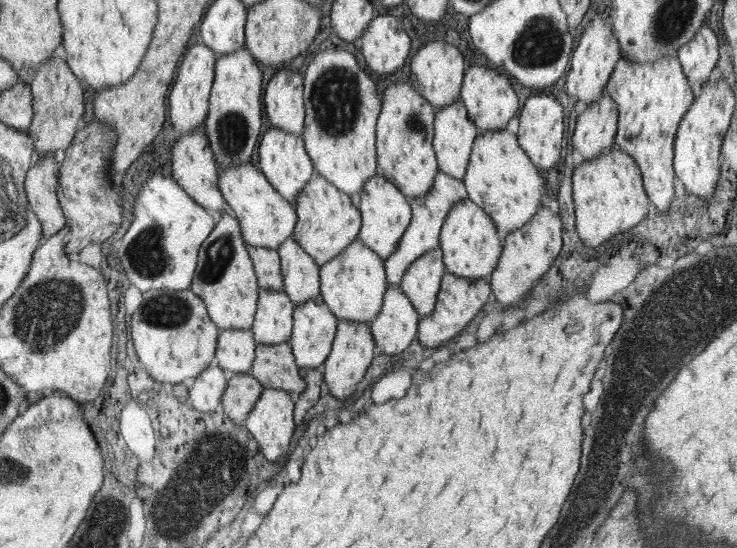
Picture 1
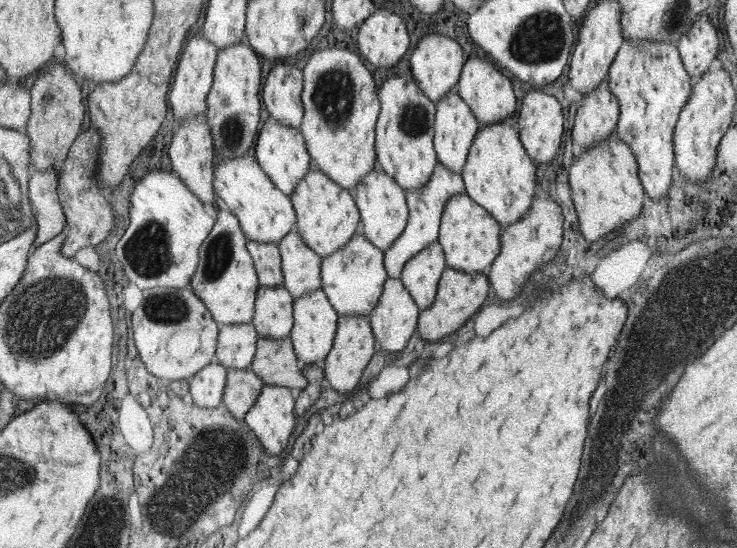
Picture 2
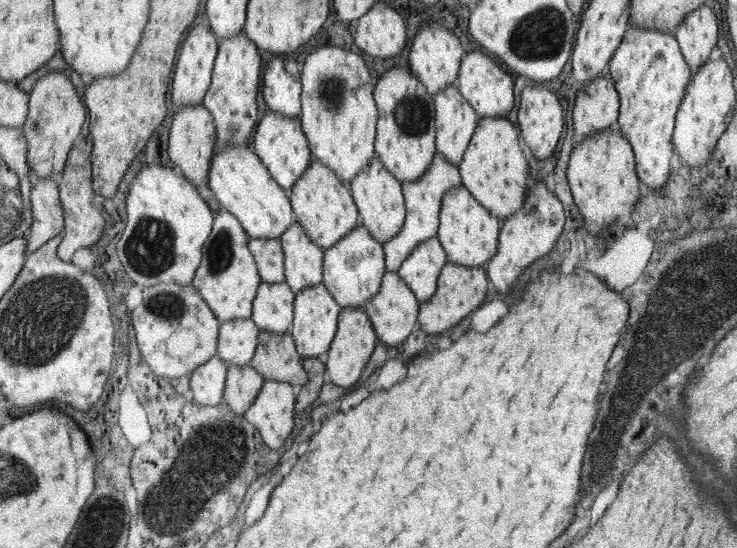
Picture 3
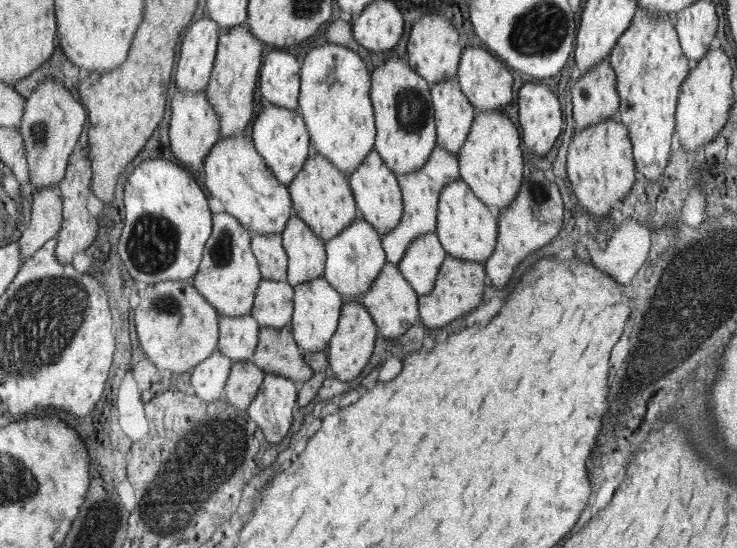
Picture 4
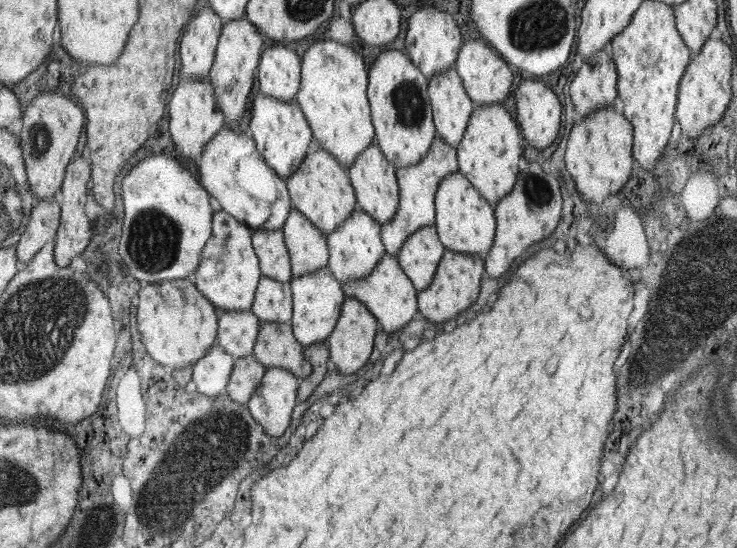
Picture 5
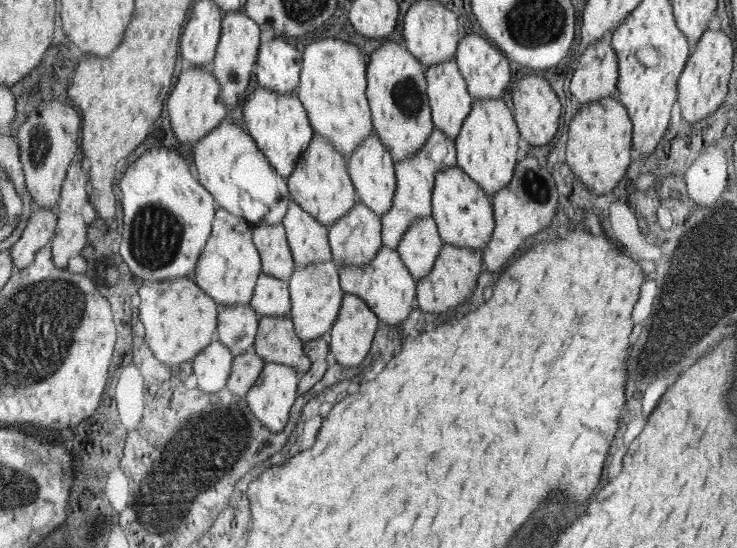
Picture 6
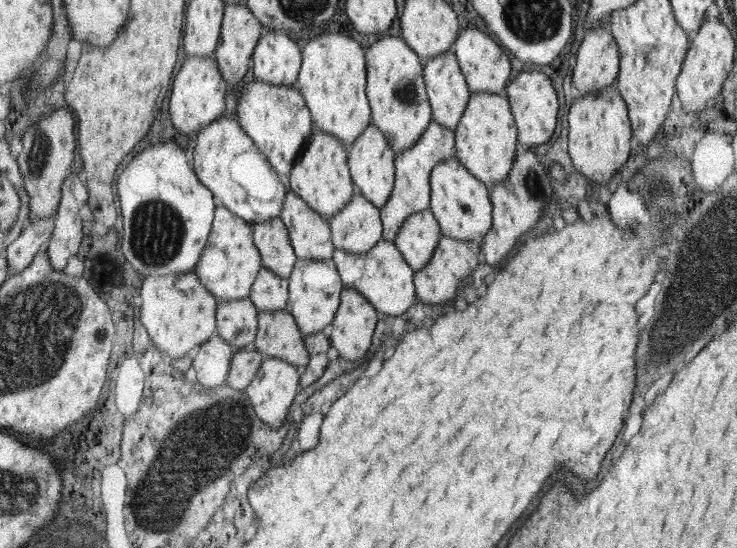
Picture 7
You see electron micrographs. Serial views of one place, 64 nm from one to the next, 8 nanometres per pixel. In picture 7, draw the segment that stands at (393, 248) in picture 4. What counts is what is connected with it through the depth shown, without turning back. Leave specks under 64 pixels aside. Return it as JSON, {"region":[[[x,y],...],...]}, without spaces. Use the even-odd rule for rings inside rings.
{"region":[[[430,121],[428,130],[422,135],[422,138],[418,139],[416,144],[400,153],[396,153],[396,182],[390,198],[380,210],[384,221],[386,240],[389,242],[395,240],[402,224],[410,218],[410,215],[430,208],[430,199],[432,198],[430,175],[433,174],[434,167],[438,166],[438,163],[456,156],[456,152],[455,131],[436,123],[436,121]]]}

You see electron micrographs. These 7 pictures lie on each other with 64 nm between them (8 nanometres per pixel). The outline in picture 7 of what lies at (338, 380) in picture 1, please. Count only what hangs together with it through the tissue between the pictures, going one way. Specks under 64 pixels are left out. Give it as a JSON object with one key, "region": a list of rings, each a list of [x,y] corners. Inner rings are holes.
{"region":[[[344,287],[341,304],[330,326],[331,346],[346,360],[364,358],[370,348],[370,340],[376,328],[376,310],[362,293],[350,287]]]}

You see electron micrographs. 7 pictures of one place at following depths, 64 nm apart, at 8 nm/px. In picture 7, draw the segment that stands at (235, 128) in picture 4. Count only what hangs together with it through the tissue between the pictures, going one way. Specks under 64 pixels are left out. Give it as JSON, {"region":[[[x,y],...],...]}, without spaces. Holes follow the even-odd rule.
{"region":[[[230,3],[226,5],[225,21],[221,24],[221,43],[218,44],[215,51],[215,58],[218,62],[218,69],[222,72],[222,79],[228,81],[230,87],[230,94],[236,92],[240,88],[239,84],[242,78],[246,76],[248,70],[248,60],[254,54],[254,47],[258,44],[260,38],[260,21],[254,12],[246,6],[246,3]]]}

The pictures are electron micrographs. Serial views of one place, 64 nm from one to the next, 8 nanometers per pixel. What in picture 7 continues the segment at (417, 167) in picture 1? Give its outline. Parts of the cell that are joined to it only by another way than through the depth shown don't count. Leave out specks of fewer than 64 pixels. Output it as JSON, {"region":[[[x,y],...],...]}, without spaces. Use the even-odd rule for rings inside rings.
{"region":[[[380,35],[380,39],[366,49],[366,68],[369,69],[369,88],[366,88],[370,99],[370,107],[373,108],[374,125],[386,135],[390,147],[394,152],[400,153],[416,144],[422,138],[430,126],[432,118],[432,105],[429,103],[429,95],[425,88],[424,63],[421,56],[410,47],[410,44],[401,37]]]}

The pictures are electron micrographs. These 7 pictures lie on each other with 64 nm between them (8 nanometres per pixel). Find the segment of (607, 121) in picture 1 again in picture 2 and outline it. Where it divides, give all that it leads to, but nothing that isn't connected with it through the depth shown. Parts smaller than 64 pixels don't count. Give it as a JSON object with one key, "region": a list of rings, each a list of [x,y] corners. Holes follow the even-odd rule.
{"region":[[[608,77],[596,89],[578,98],[579,108],[571,131],[573,142],[584,149],[615,134],[619,119],[619,104],[610,91]]]}

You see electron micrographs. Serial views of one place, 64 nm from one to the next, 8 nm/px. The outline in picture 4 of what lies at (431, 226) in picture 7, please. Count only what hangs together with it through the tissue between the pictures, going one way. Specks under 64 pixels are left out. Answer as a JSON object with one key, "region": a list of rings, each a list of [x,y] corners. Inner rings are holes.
{"region":[[[430,232],[422,234],[410,244],[397,266],[418,296],[422,297],[436,286],[438,271],[447,255],[436,232]]]}

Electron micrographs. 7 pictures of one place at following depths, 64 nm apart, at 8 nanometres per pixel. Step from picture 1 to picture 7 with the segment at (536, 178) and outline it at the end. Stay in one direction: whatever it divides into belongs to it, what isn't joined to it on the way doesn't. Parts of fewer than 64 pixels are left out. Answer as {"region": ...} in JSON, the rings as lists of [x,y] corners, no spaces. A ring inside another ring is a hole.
{"region":[[[476,92],[470,95],[466,112],[455,130],[458,160],[478,180],[486,181],[490,186],[504,181],[514,164],[518,132],[512,114],[512,106],[508,106],[508,99],[504,96],[499,93]]]}

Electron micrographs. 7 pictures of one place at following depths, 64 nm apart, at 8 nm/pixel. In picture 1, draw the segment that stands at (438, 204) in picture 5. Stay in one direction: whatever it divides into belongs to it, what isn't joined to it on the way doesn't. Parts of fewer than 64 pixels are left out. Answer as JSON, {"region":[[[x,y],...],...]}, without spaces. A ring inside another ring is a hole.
{"region":[[[462,199],[454,203],[450,214],[446,215],[440,235],[440,247],[448,272],[473,279],[488,278],[492,275],[498,266],[498,260],[501,259],[500,252],[503,252],[503,242],[498,238],[496,226],[489,213],[474,201]]]}

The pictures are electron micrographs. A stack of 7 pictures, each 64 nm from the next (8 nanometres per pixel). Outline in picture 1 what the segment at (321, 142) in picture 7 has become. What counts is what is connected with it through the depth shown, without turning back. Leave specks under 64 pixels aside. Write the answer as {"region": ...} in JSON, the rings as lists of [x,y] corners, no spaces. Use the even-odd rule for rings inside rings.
{"region":[[[314,172],[310,182],[302,187],[296,204],[298,223],[293,238],[302,245],[302,248],[305,248],[305,252],[310,253],[317,260],[318,266],[341,255],[358,236],[360,210],[352,204],[348,193],[340,191],[320,173]]]}

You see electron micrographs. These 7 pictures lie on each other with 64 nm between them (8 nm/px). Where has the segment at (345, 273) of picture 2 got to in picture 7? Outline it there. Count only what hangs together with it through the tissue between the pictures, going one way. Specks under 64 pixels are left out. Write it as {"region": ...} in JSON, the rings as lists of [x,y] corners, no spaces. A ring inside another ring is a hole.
{"region":[[[362,193],[354,198],[342,211],[328,220],[332,229],[334,248],[344,249],[349,254],[365,254],[384,236],[384,222],[380,222],[381,211]]]}

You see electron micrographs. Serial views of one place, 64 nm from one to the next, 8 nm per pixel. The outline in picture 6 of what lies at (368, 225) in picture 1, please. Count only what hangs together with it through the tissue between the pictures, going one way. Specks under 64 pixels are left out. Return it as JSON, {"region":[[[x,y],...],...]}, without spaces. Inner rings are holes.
{"region":[[[376,132],[370,133],[356,147],[352,157],[348,160],[348,169],[354,188],[357,188],[360,203],[368,205],[380,216],[384,215],[386,211],[390,211],[390,207],[394,203],[394,195],[397,192],[396,162]]]}

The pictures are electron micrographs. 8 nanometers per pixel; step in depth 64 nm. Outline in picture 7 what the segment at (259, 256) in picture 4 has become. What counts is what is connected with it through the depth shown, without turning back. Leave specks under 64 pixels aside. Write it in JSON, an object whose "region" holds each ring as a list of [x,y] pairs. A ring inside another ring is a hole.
{"region":[[[282,219],[253,225],[253,243],[260,251],[263,265],[276,275],[289,278],[297,264],[297,254],[289,240],[289,230]]]}

